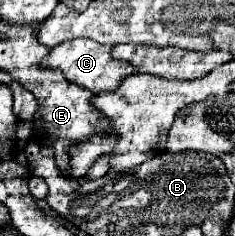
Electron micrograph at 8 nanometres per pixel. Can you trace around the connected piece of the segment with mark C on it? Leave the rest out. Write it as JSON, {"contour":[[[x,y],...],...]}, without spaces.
{"contour":[[[74,39],[74,41],[66,41],[66,43],[60,43],[58,47],[54,47],[48,57],[42,61],[42,67],[44,69],[60,69],[64,73],[64,77],[88,91],[92,91],[94,95],[96,93],[108,93],[112,89],[118,89],[120,81],[134,73],[134,69],[130,69],[130,65],[126,65],[126,61],[118,61],[118,59],[112,59],[110,55],[110,49],[112,47],[106,47],[106,45],[100,45],[96,41],[90,41],[90,39]]]}

